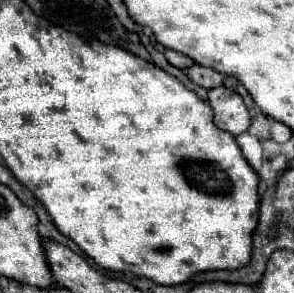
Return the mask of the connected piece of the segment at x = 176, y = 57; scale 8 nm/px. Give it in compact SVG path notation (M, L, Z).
M169 48L163 52L163 56L169 60L171 66L181 68L181 70L183 70L183 68L189 68L189 66L195 64L189 56L185 56L185 54L181 54L181 52L175 52L175 50L169 50Z

